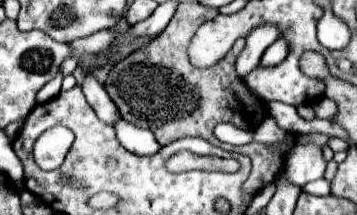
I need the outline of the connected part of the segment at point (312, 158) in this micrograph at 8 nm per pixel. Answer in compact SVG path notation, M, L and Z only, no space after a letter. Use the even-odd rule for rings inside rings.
M293 146L285 156L285 174L289 182L305 186L307 182L323 178L325 160L317 146Z

